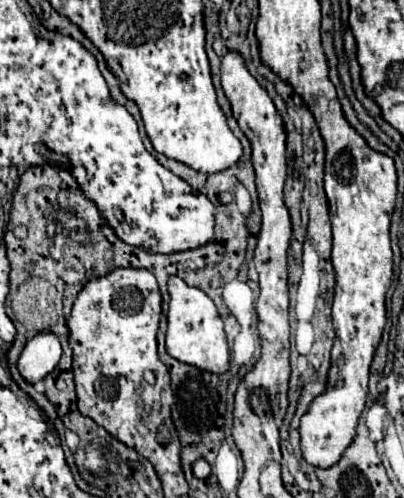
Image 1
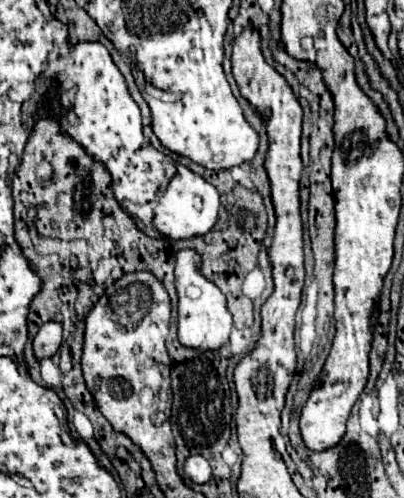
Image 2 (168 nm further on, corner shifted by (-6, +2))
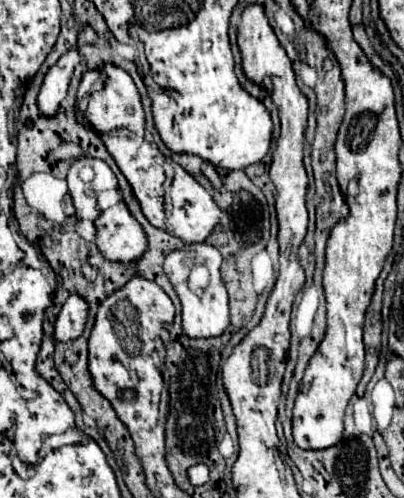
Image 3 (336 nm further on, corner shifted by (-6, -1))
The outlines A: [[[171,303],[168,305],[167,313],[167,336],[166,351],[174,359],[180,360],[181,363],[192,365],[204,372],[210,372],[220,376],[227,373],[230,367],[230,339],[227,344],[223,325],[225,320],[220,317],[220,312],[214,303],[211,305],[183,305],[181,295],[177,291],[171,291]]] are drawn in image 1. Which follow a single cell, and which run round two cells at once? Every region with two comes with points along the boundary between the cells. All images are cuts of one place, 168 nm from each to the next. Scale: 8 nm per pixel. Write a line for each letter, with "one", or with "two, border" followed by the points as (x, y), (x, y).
A: one

